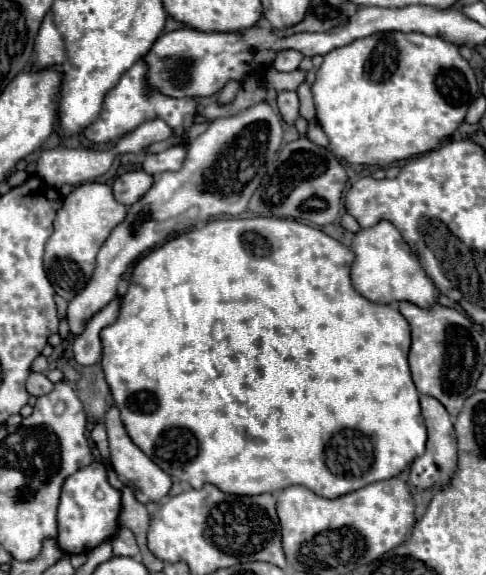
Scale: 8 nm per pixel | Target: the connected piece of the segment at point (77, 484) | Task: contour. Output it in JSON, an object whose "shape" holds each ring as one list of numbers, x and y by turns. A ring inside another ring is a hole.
{"shape":[[100,461,82,467,62,487,58,507,58,545,64,553,88,553,106,539,112,539,118,531,118,517,122,511,122,493,108,483,106,465]]}

